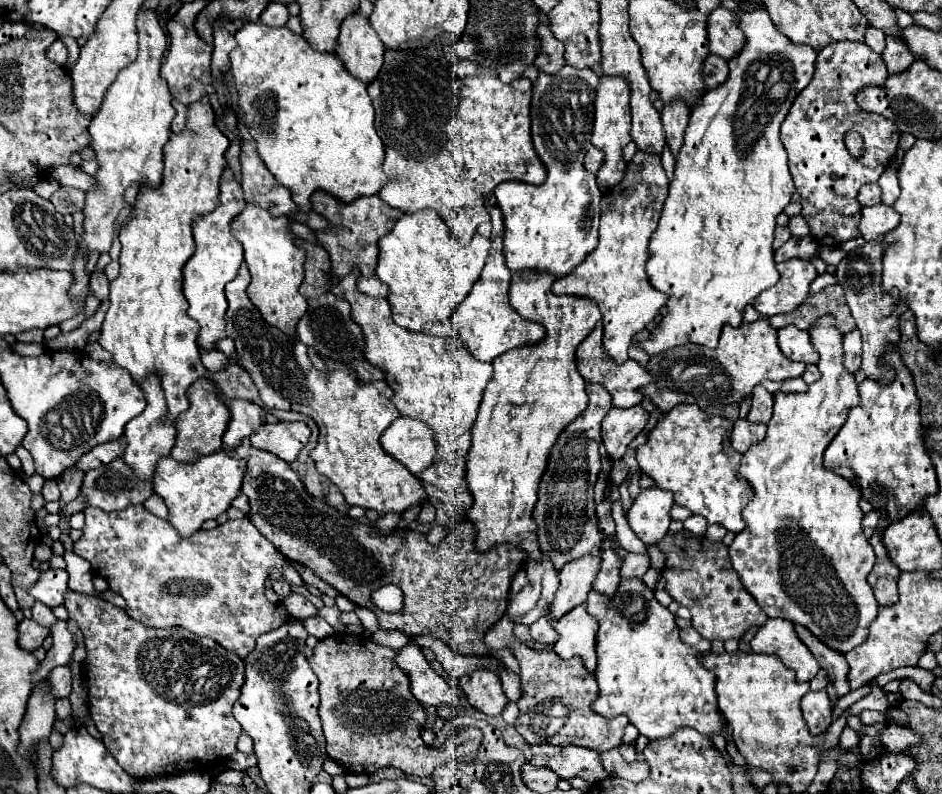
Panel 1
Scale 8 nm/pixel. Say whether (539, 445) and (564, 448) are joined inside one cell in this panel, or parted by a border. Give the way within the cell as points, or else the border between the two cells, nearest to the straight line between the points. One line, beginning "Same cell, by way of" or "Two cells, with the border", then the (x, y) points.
Two cells, with the border (538, 500), (538, 486), (547, 468), (548, 452), (550, 452), (552, 444), (555, 444), (559, 433), (585, 411), (589, 400)

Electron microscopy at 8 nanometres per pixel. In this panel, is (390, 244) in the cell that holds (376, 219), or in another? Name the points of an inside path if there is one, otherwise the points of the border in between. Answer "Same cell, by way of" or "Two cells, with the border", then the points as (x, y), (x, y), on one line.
Two cells, with the border (387, 298), (388, 287), (379, 279), (376, 272), (380, 253), (378, 244), (379, 239), (387, 235), (395, 226), (396, 221)

